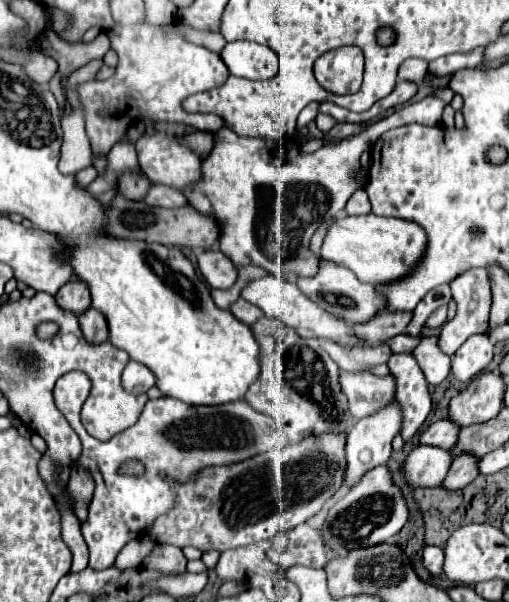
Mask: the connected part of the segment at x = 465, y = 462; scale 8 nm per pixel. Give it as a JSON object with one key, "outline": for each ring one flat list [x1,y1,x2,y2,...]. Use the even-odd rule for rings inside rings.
{"outline":[[460,453,452,467,450,467,450,473,446,475,446,481,442,483,442,487,446,489,462,489,466,487,470,481,474,481,478,477,478,463,480,459,472,453]]}

